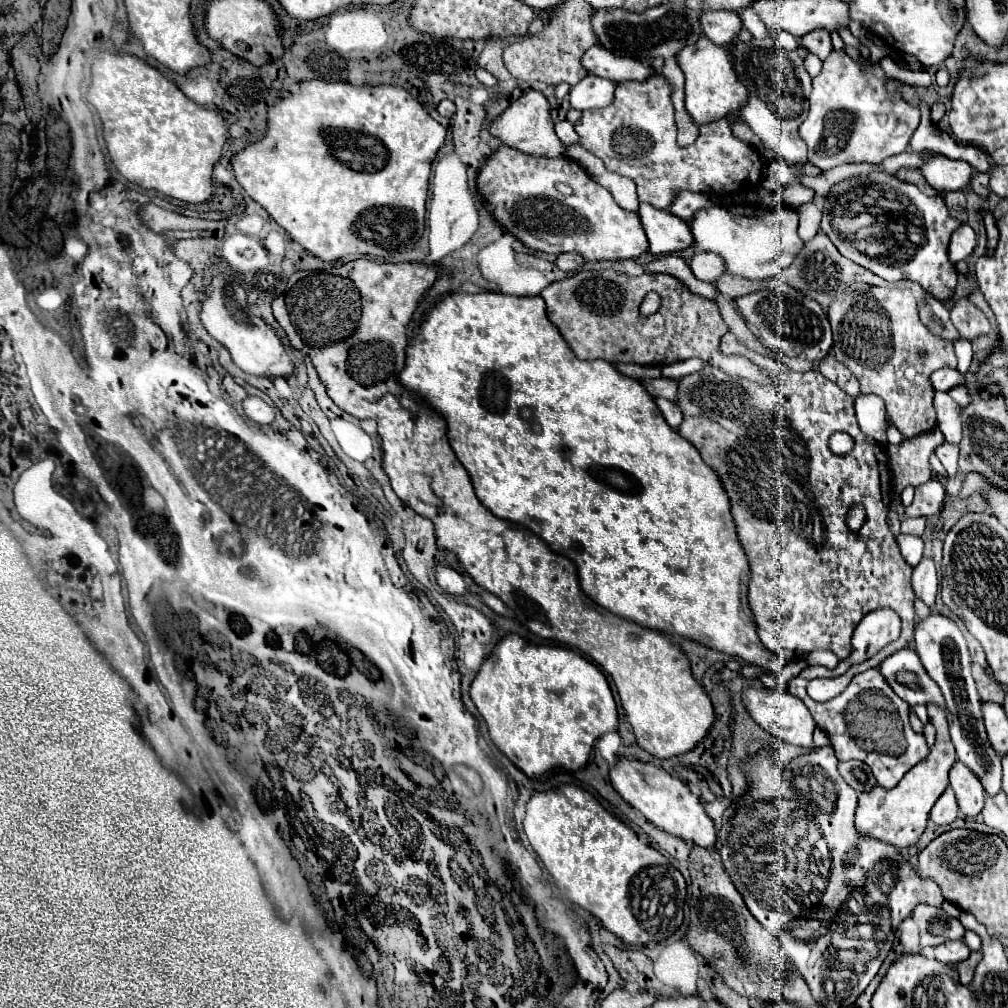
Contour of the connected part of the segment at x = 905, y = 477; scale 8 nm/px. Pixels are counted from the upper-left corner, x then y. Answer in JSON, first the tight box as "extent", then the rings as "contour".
{"extent":[889,428,945,492],"contour":[[[939,428],[915,438],[905,438],[899,446],[889,446],[889,470],[893,476],[895,492],[903,492],[905,486],[917,488],[929,480],[929,454],[935,452],[945,438]]]}

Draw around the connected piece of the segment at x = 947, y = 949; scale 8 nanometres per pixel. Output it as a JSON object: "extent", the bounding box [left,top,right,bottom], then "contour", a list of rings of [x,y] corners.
{"extent":[935,940,971,964],"contour":[[[947,940],[937,952],[935,958],[943,964],[957,964],[967,960],[971,954],[971,950],[967,948],[967,944],[963,940]]]}

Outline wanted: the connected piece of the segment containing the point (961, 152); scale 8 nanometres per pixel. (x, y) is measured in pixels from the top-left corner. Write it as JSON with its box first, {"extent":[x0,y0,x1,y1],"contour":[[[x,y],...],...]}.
{"extent":[899,84,991,172],"contour":[[[901,84],[899,86],[903,90],[903,94],[907,94],[907,98],[911,102],[919,102],[921,108],[921,124],[917,126],[917,130],[913,132],[909,146],[913,152],[921,152],[921,150],[929,150],[941,156],[947,156],[949,160],[965,160],[969,162],[977,172],[987,172],[991,168],[987,156],[983,154],[983,150],[979,146],[971,146],[971,144],[957,144],[953,140],[953,136],[949,136],[947,132],[939,132],[937,126],[931,124],[929,120],[929,106],[925,102],[921,102],[917,90],[913,86]]]}

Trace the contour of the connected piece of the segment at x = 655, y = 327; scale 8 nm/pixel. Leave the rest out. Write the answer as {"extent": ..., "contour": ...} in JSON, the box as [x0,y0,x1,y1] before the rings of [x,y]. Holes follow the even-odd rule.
{"extent":[541,270,767,382],"contour":[[[581,270],[543,288],[541,298],[547,304],[549,320],[561,330],[577,358],[603,358],[611,364],[633,362],[649,366],[701,358],[703,362],[717,366],[731,376],[763,382],[767,380],[765,374],[747,358],[721,354],[719,340],[727,332],[727,324],[723,322],[717,304],[703,296],[695,296],[671,274],[627,276],[615,270]],[[647,292],[657,292],[661,298],[661,308],[651,316],[643,316],[639,312]]]}

